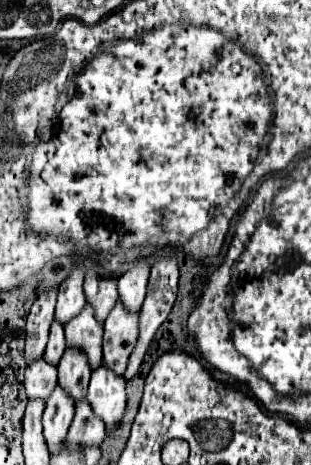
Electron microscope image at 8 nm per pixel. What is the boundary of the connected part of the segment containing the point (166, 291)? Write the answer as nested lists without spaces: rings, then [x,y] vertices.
[[[162,255],[158,263],[152,265],[148,293],[146,293],[142,313],[140,313],[140,337],[128,361],[128,369],[124,373],[126,379],[136,375],[142,363],[142,357],[148,349],[148,343],[152,341],[158,327],[166,321],[176,301],[176,289],[178,289],[178,259],[176,255]]]

